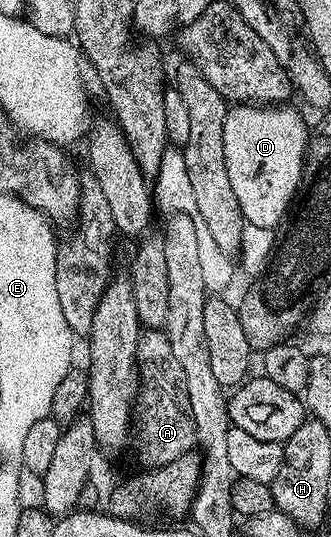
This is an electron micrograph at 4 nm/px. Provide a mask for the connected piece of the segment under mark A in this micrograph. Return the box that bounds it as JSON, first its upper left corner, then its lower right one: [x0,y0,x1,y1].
[134,331,197,466]

